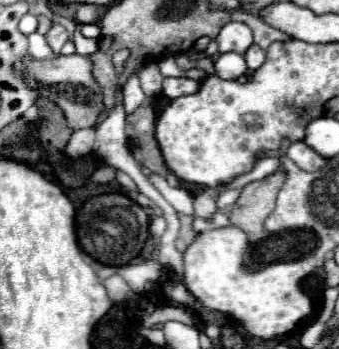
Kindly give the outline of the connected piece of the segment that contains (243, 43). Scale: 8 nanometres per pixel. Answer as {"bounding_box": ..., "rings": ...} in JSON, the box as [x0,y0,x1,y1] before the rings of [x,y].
{"bounding_box":[217,22,253,54],"rings":[[[229,22],[227,26],[221,28],[217,36],[219,52],[237,52],[245,54],[247,48],[253,44],[253,34],[247,24],[243,22]]]}

